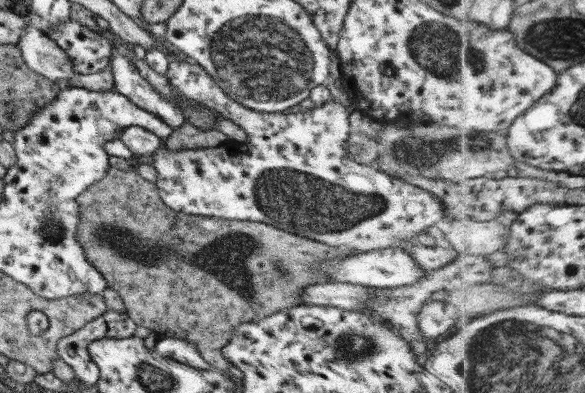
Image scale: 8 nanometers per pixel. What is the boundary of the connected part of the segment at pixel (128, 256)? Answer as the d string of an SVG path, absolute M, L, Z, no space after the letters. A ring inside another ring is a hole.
M109 168L106 177L75 197L80 219L76 239L86 259L102 274L107 287L119 293L136 326L158 327L158 331L168 331L172 338L198 345L201 357L222 373L231 367L222 350L238 325L302 305L299 293L307 285L336 282L323 271L325 261L358 254L348 247L326 245L265 223L239 223L174 211L161 200L157 185L144 180L137 170Z

